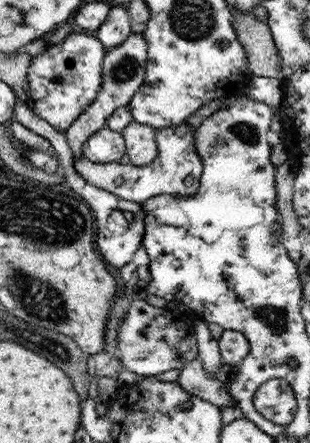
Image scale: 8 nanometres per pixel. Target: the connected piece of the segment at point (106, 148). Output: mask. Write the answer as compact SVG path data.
M102 128L84 143L83 156L93 163L118 162L125 154L125 141L120 132Z

